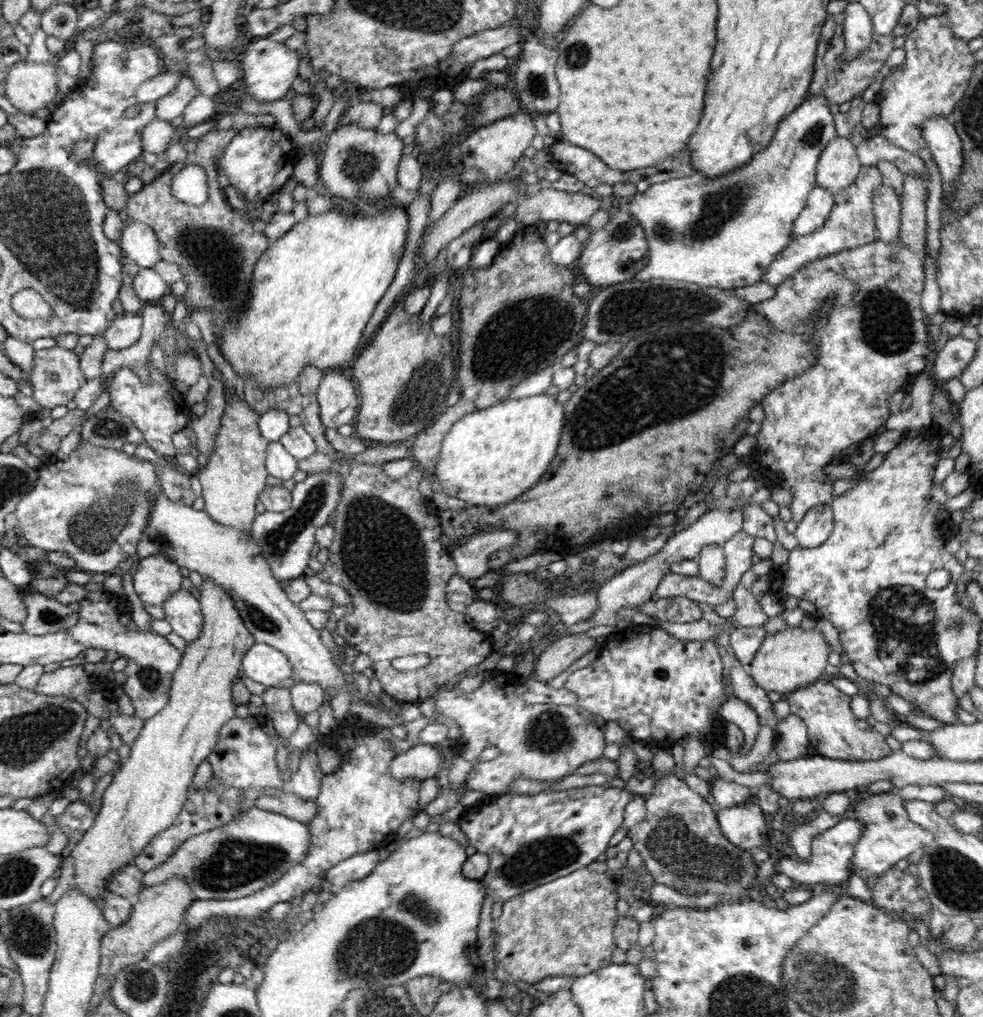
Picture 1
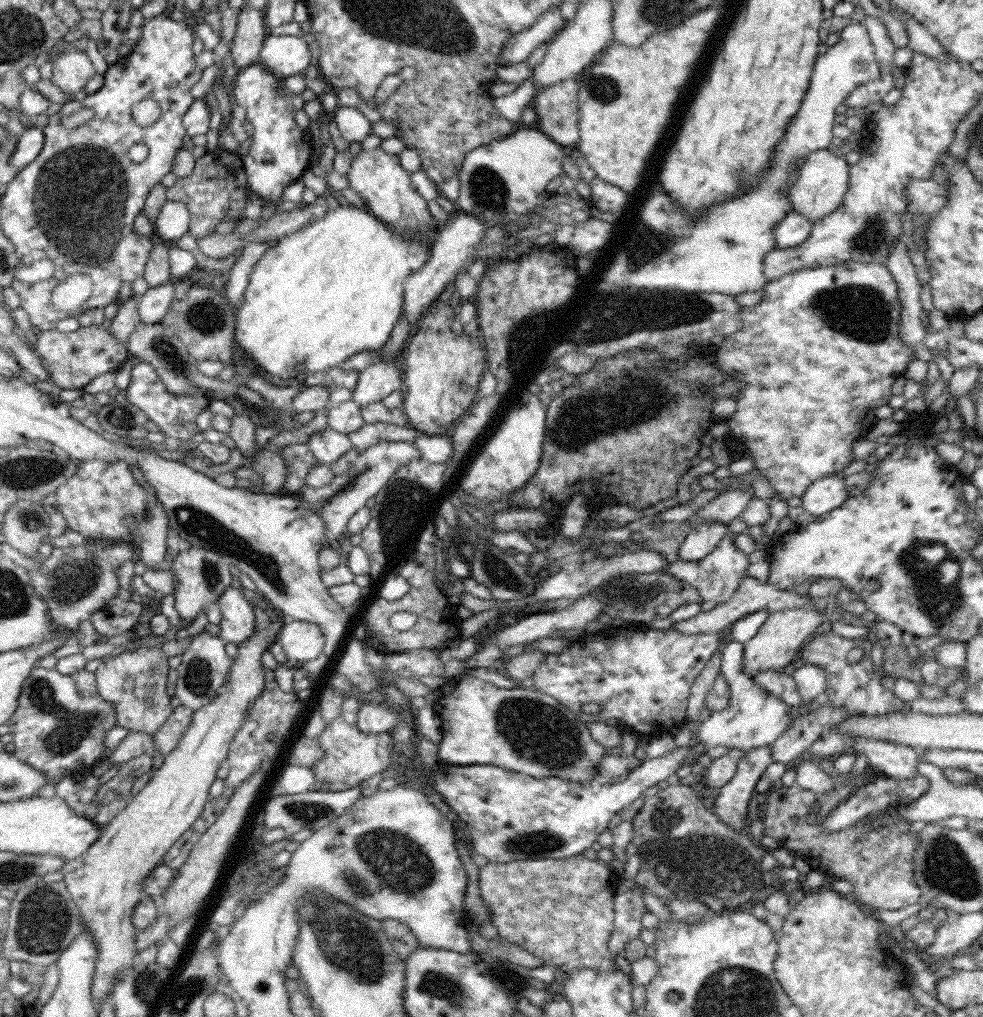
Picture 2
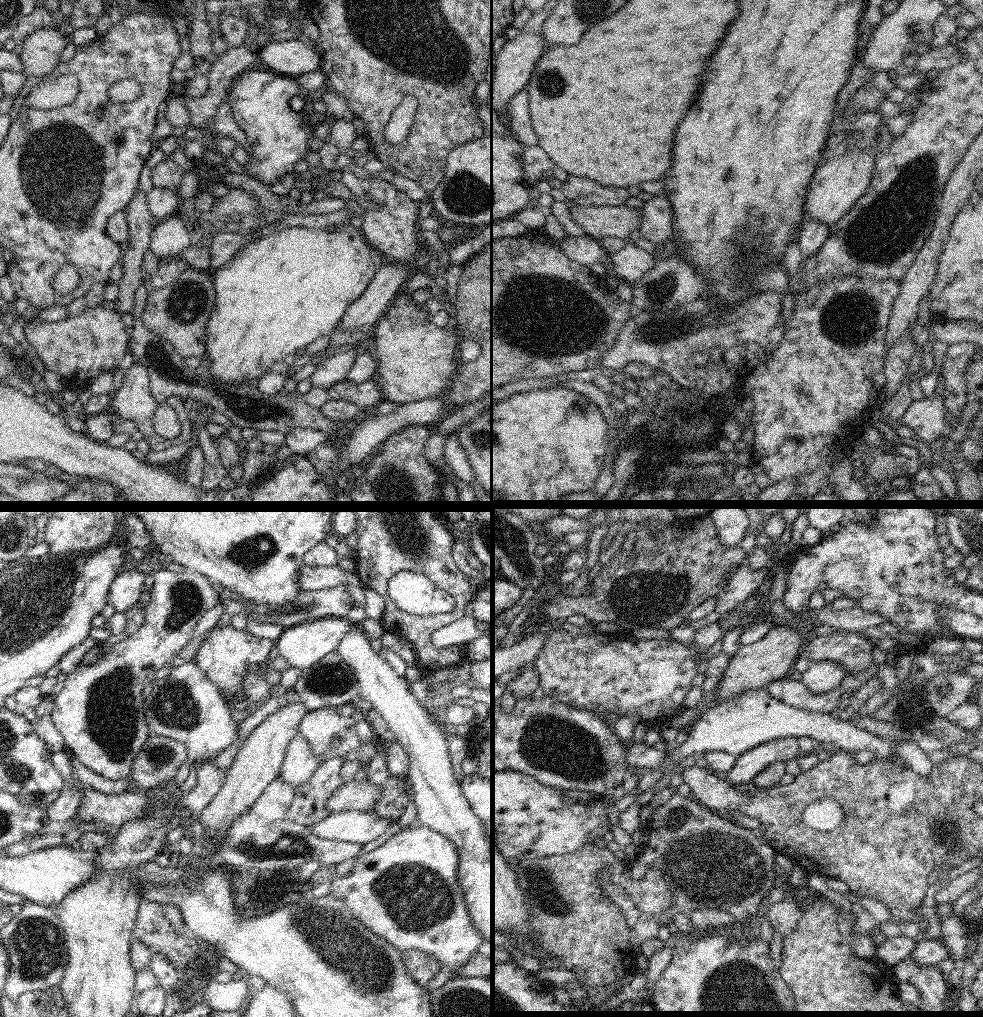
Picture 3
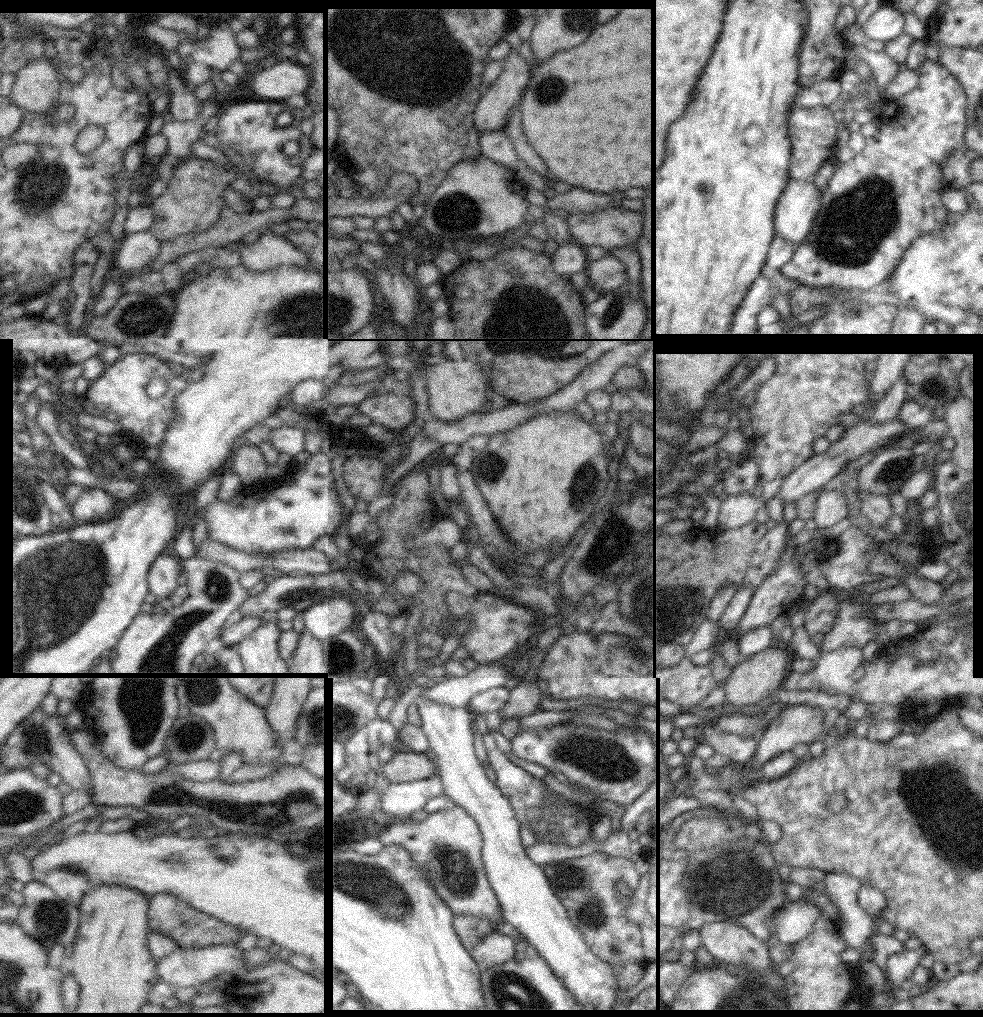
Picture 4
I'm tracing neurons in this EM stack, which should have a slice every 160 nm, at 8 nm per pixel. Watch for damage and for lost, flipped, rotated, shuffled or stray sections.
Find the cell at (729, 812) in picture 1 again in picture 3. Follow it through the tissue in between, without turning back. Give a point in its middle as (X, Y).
(750, 764)

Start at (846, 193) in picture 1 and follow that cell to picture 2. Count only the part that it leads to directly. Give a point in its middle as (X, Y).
(902, 143)

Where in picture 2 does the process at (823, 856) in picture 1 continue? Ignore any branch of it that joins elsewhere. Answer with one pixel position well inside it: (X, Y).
(884, 792)

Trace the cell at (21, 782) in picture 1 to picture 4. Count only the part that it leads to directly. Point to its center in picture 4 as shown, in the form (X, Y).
(40, 738)

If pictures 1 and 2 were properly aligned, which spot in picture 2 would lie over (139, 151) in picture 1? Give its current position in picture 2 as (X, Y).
(177, 129)

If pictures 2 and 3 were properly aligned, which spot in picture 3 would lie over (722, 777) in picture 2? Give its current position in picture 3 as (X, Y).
(721, 776)

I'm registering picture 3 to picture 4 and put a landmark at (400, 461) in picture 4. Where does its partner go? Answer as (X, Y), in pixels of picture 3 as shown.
(375, 448)

